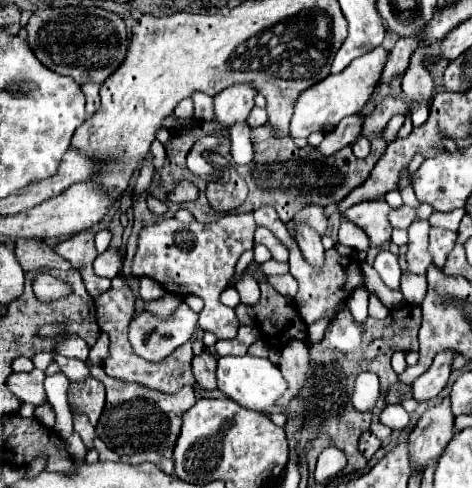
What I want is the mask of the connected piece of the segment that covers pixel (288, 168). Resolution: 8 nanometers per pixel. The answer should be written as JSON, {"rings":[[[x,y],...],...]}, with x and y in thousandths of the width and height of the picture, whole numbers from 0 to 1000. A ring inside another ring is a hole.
{"rings":[[[820,197],[778,238],[778,246],[769,254],[769,275],[782,279],[786,316],[773,328],[752,324],[748,311],[739,311],[739,303],[718,307],[701,320],[684,320],[663,299],[629,303],[617,283],[570,283],[561,291],[540,295],[536,332],[515,344],[502,344],[506,361],[528,381],[528,398],[523,398],[523,410],[506,426],[498,426],[498,434],[536,434],[553,418],[570,418],[570,422],[583,422],[583,430],[600,455],[612,455],[646,422],[684,422],[689,426],[697,418],[727,410],[744,389],[752,389],[782,365],[794,332],[811,320],[824,291],[807,275],[828,238],[837,238],[837,234],[858,234],[867,240],[871,217],[845,201]]]}

